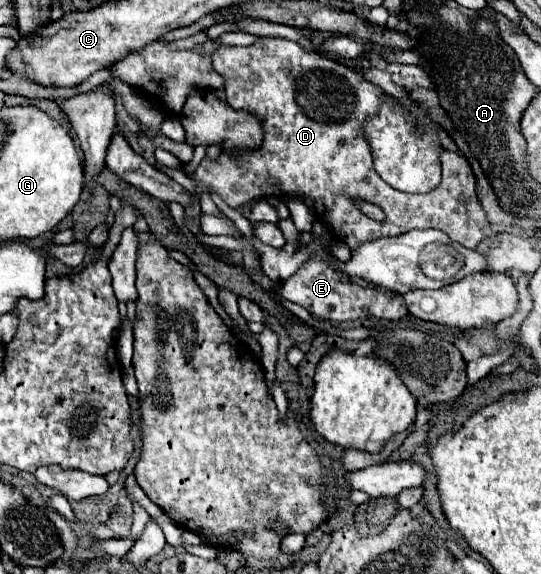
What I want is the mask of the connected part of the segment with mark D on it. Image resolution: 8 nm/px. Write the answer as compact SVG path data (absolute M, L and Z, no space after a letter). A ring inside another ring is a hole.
M260 38L248 48L220 46L216 50L216 56L212 56L212 66L220 76L224 76L226 102L236 110L252 112L264 124L266 136L260 150L244 152L238 158L230 154L220 154L216 162L204 158L194 172L194 180L204 192L216 190L230 208L268 196L306 196L312 200L316 220L332 228L332 232L342 242L346 242L352 252L364 242L386 236L400 236L414 228L442 230L450 236L450 240L462 244L464 248L476 248L482 242L482 228L488 226L488 220L476 196L476 178L472 174L472 168L460 154L452 150L442 150L442 182L428 194L406 194L394 190L376 174L368 140L362 134L362 124L380 108L382 90L376 84L364 80L358 72L344 68L342 64L324 58L318 52L306 52L298 42L290 42L284 38ZM350 198L362 198L366 202L378 204L386 212L386 220L370 220L350 202Z

